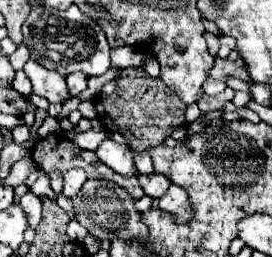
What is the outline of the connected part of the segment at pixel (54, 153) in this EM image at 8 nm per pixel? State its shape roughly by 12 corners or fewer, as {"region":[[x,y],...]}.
{"region":[[62,135],[36,141],[32,159],[46,173],[84,167],[90,179],[124,185],[138,201],[136,177],[122,177]]}

